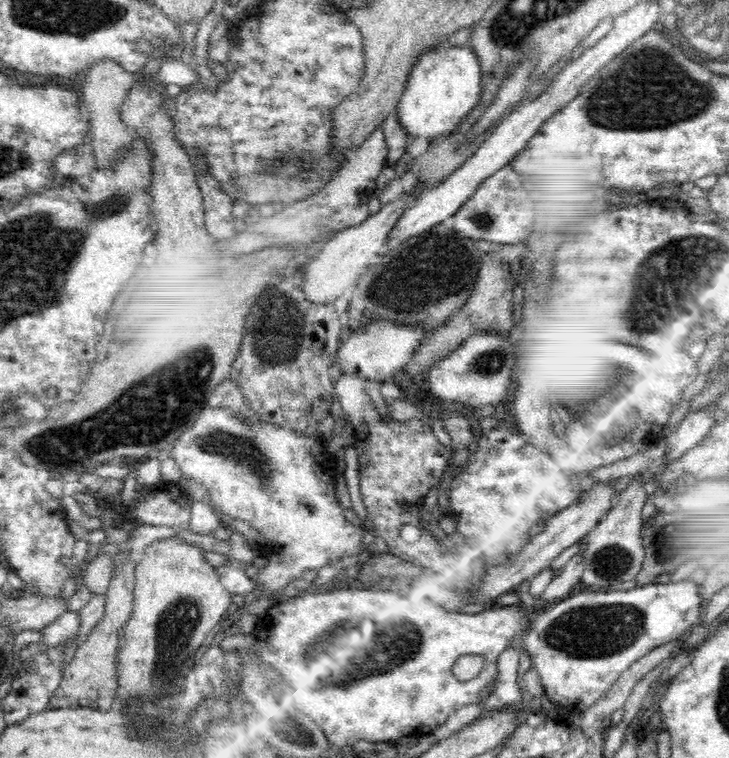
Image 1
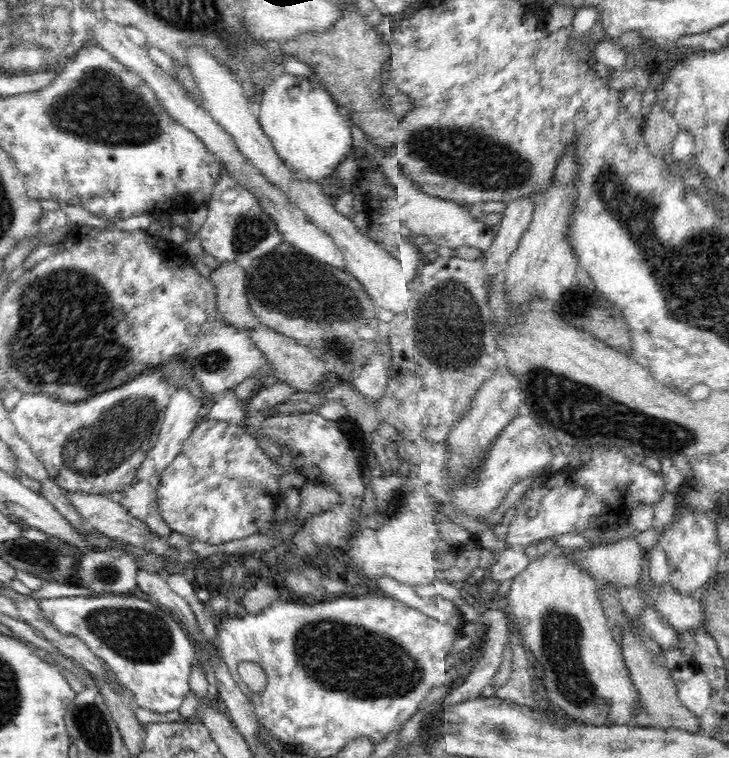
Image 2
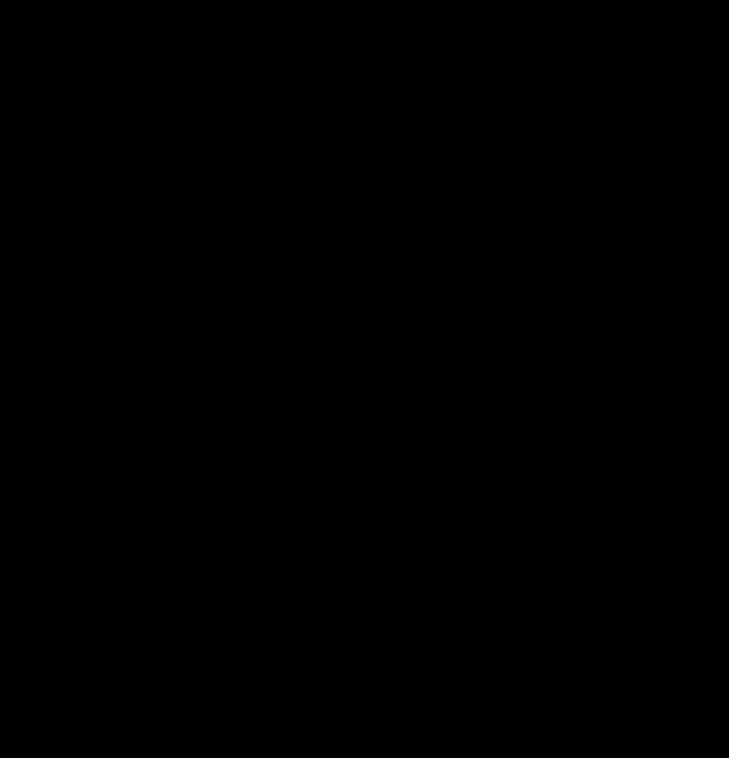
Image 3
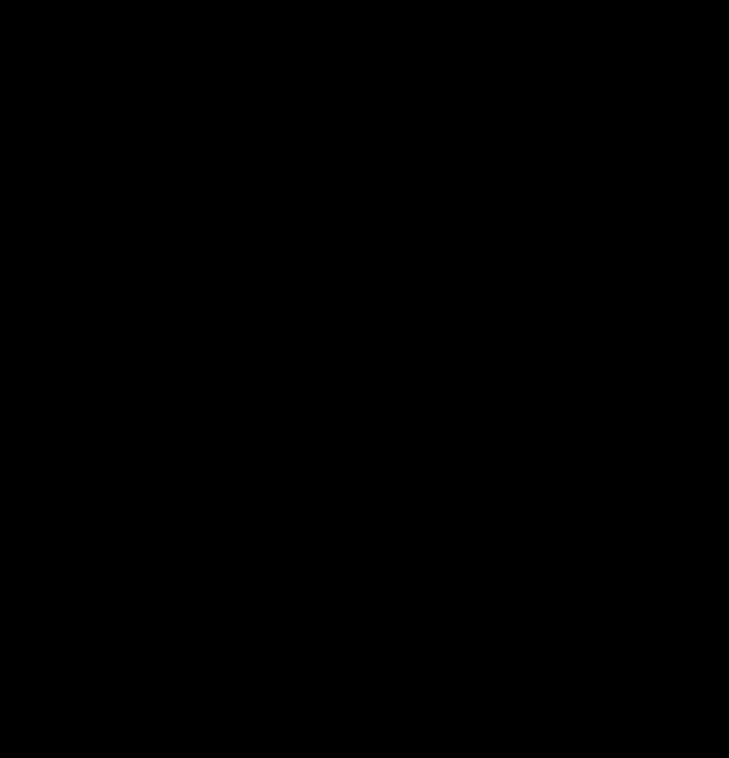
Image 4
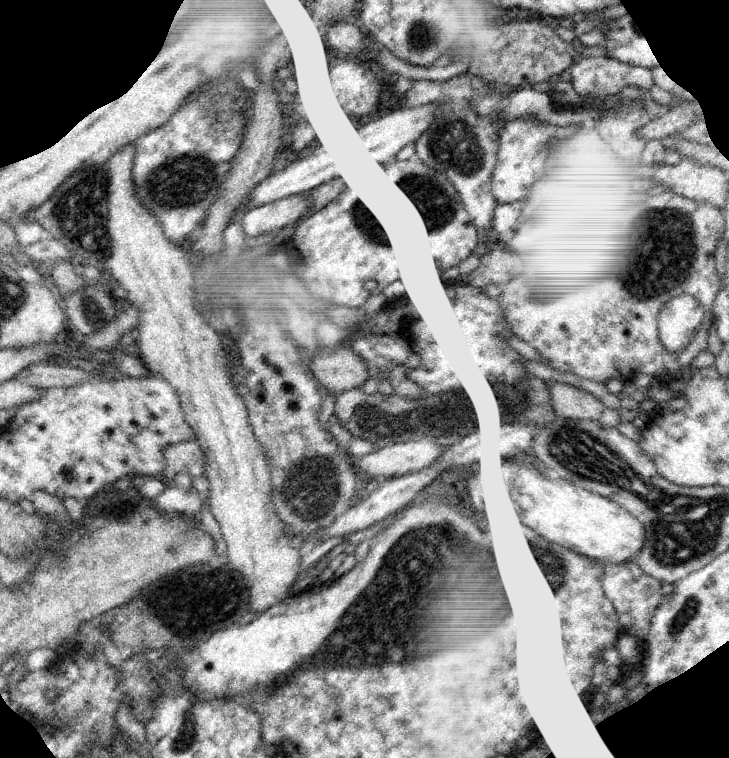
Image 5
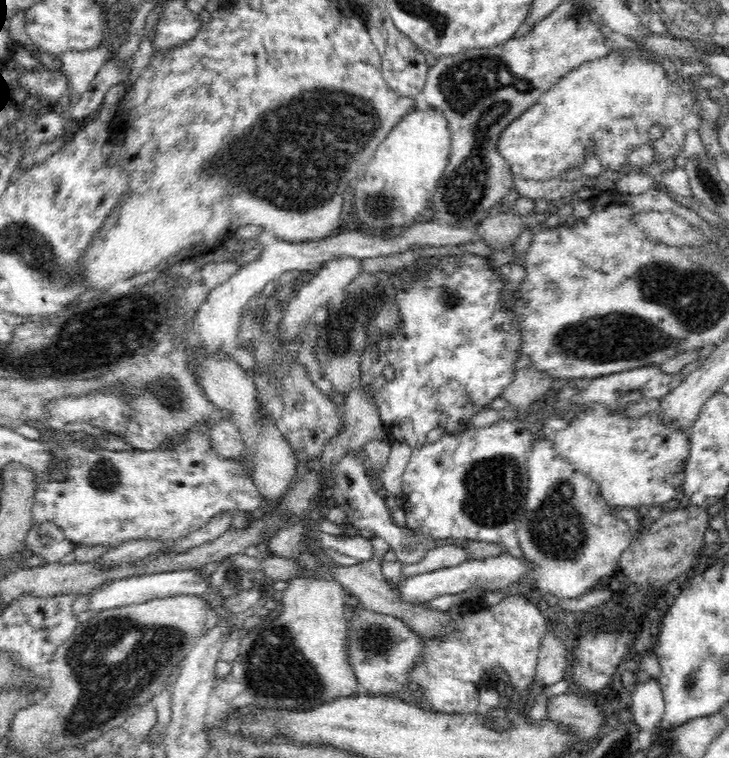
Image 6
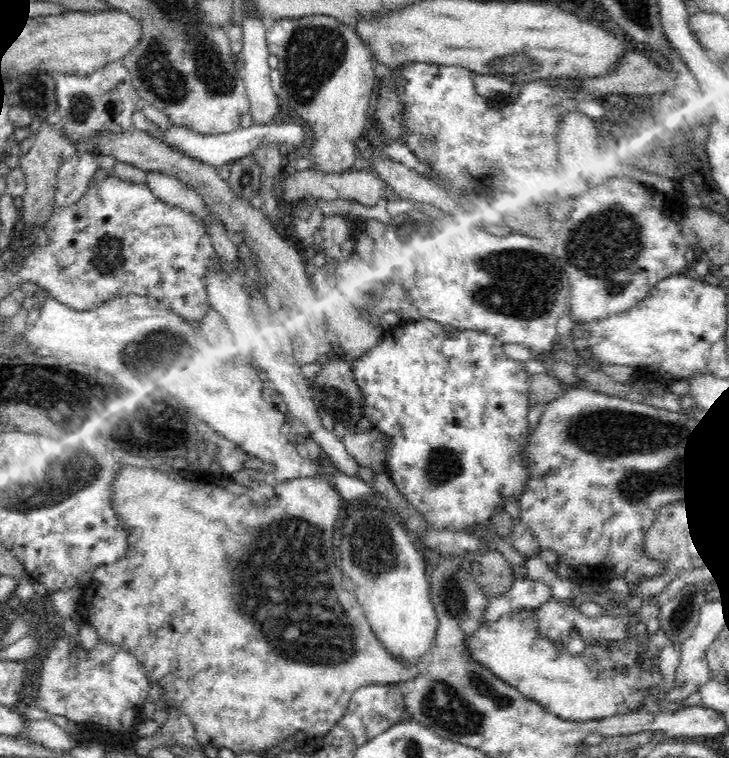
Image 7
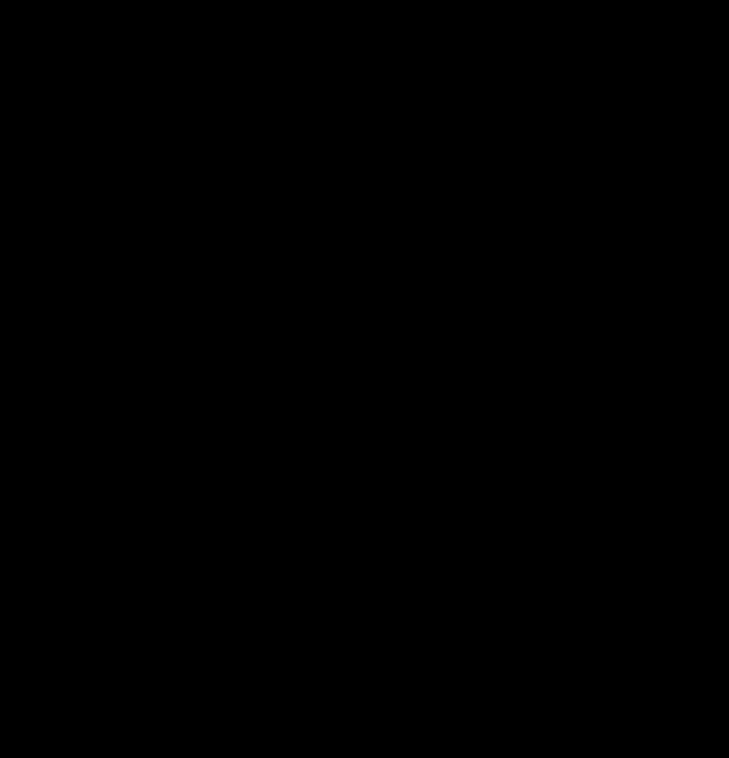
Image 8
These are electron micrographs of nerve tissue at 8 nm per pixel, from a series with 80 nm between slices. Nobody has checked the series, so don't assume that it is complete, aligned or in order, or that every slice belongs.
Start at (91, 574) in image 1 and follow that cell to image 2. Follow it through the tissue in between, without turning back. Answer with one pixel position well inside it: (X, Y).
(622, 563)

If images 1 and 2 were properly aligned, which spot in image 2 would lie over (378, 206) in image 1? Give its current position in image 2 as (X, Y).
(352, 223)

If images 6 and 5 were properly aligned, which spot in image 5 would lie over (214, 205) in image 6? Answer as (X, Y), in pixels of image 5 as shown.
(330, 617)

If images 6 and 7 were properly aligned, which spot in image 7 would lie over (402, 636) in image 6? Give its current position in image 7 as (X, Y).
(408, 133)

